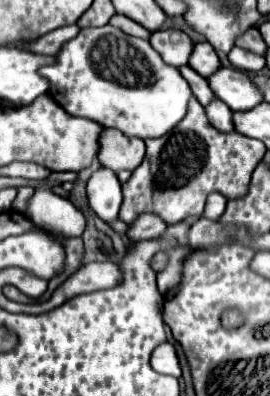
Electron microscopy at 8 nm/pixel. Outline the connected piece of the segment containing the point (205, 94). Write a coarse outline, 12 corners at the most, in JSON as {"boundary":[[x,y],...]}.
{"boundary":[[179,68],[201,106],[215,98],[207,80],[193,68]]}

